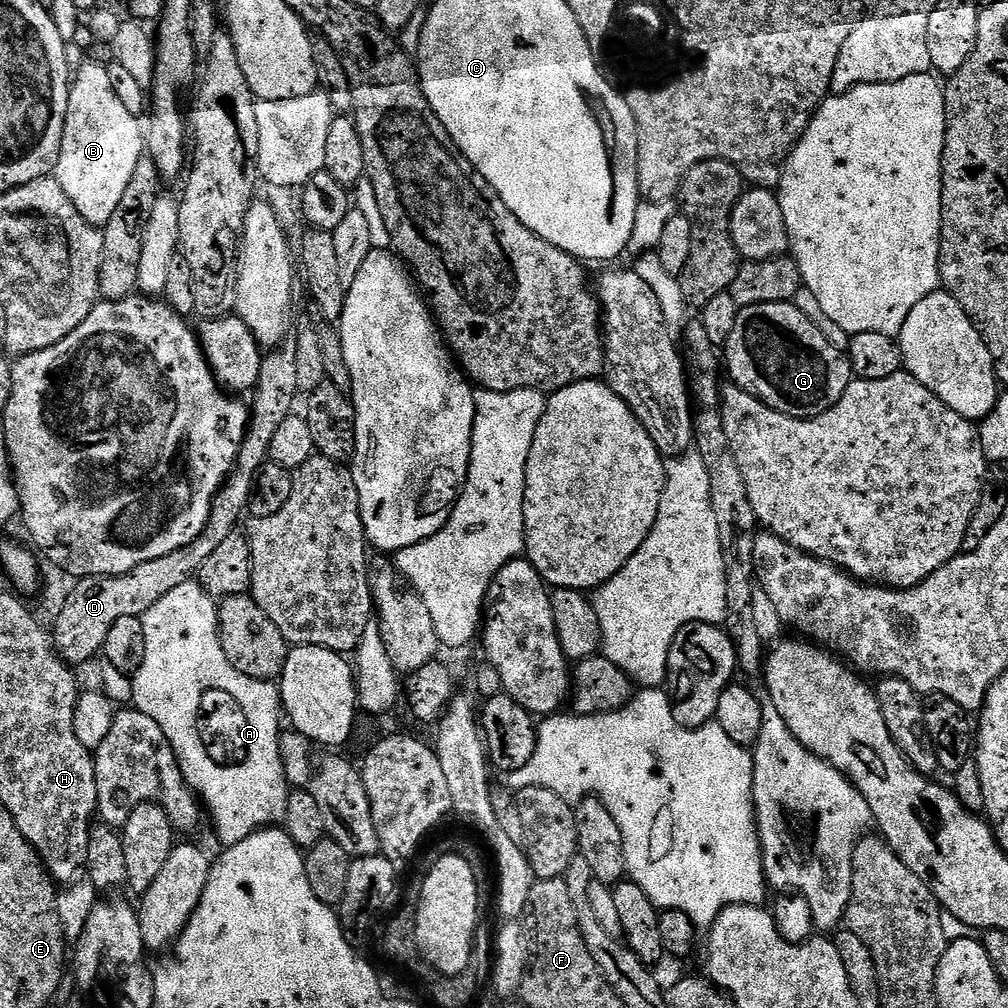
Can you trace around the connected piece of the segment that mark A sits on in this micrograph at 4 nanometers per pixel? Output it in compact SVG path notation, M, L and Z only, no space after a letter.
M195 579L187 580L182 586L170 590L170 594L166 594L166 598L158 598L158 602L154 602L154 606L150 606L150 610L142 618L146 630L146 658L142 658L142 666L136 671L136 675L131 677L130 684L132 684L131 703L142 714L146 714L146 718L154 718L154 722L158 722L158 726L162 726L162 732L166 734L166 738L178 758L178 766L182 770L186 782L196 793L201 805L206 809L207 815L208 812L212 815L212 824L216 827L216 836L221 840L221 845L227 846L242 842L250 834L259 832L261 828L279 825L286 814L290 785L282 770L282 754L278 750L282 731L280 689L275 683L250 678L246 674L238 674L238 670L234 670L234 666L230 666L230 658L226 658L220 645L217 607L217 601Z

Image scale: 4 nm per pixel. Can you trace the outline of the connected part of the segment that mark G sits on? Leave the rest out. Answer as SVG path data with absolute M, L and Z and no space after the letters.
M794 302L740 309L734 330L723 344L722 360L735 387L799 420L810 420L833 408L854 378L847 355Z

